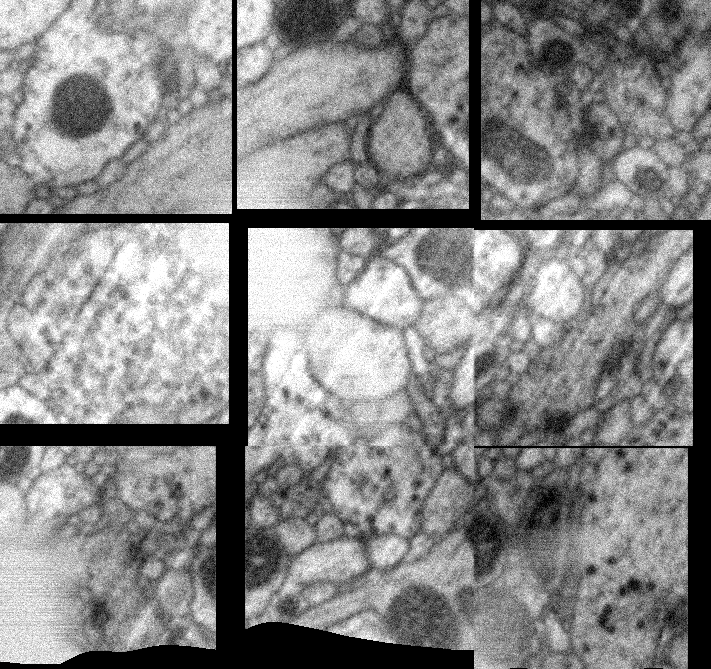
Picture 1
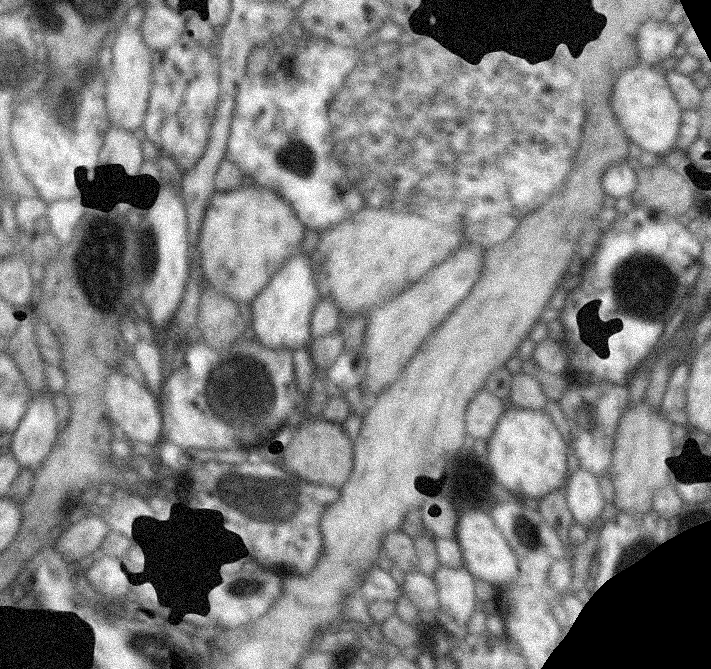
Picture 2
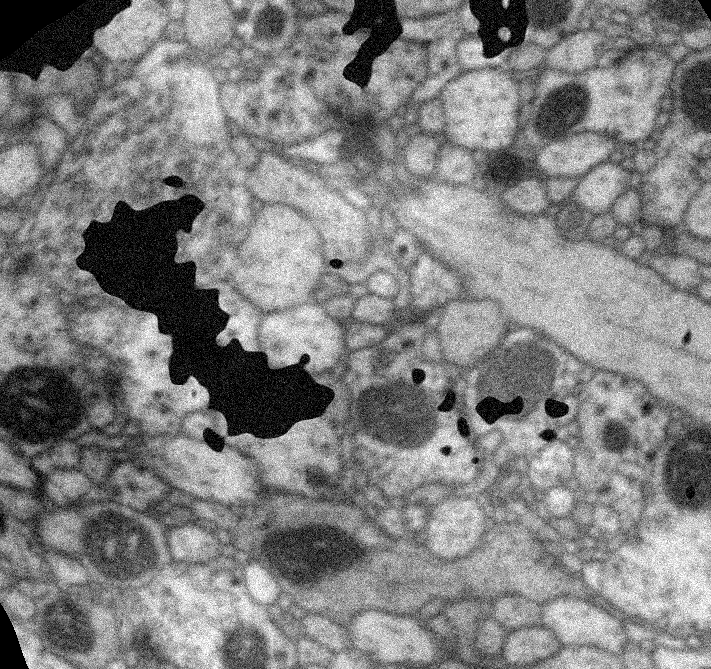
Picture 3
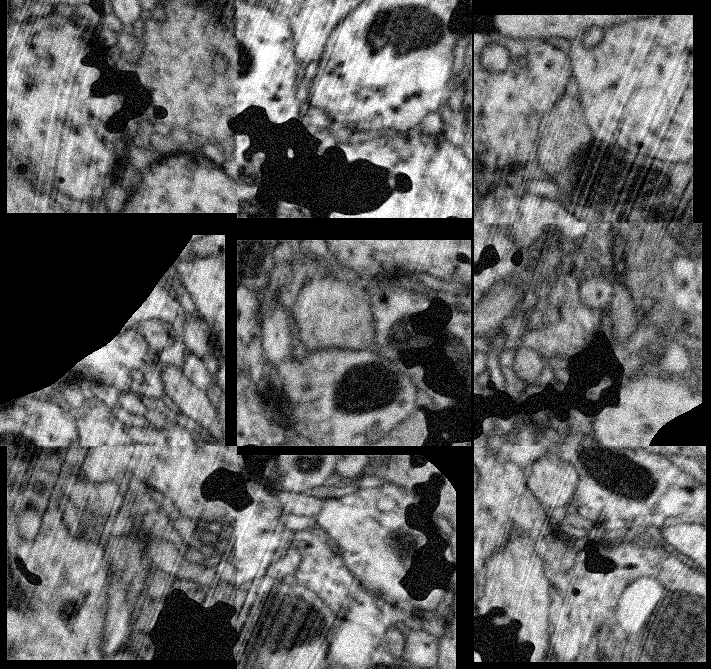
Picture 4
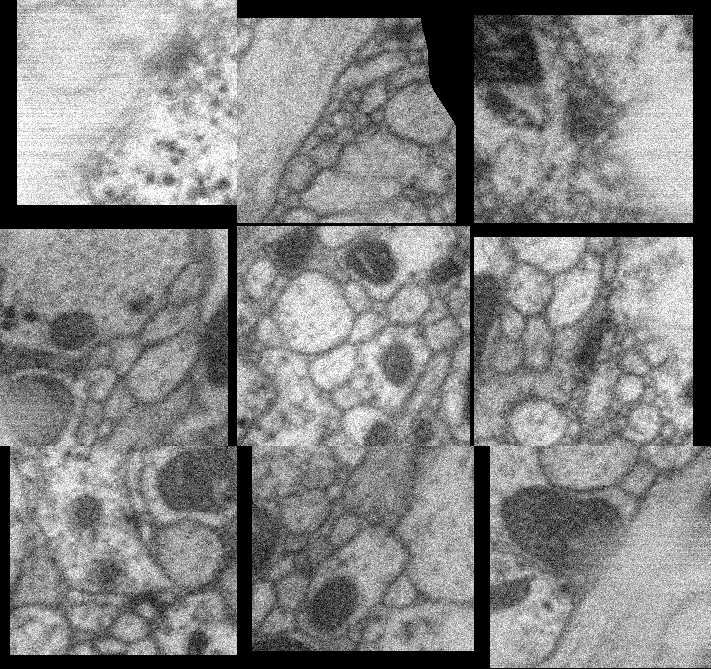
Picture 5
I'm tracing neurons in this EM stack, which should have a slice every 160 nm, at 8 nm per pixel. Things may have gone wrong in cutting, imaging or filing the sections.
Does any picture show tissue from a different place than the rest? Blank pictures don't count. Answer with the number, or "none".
4

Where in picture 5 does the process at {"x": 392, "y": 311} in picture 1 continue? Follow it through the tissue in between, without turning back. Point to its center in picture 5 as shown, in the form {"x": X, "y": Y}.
{"x": 34, "y": 637}

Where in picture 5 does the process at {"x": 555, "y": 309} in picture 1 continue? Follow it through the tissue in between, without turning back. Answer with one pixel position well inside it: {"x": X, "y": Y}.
{"x": 535, "y": 425}

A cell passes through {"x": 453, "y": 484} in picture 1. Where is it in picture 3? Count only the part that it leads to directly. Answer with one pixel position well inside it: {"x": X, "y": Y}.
{"x": 113, "y": 544}

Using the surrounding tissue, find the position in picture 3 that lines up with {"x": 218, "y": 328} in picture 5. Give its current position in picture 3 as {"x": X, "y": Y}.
{"x": 420, "y": 641}

